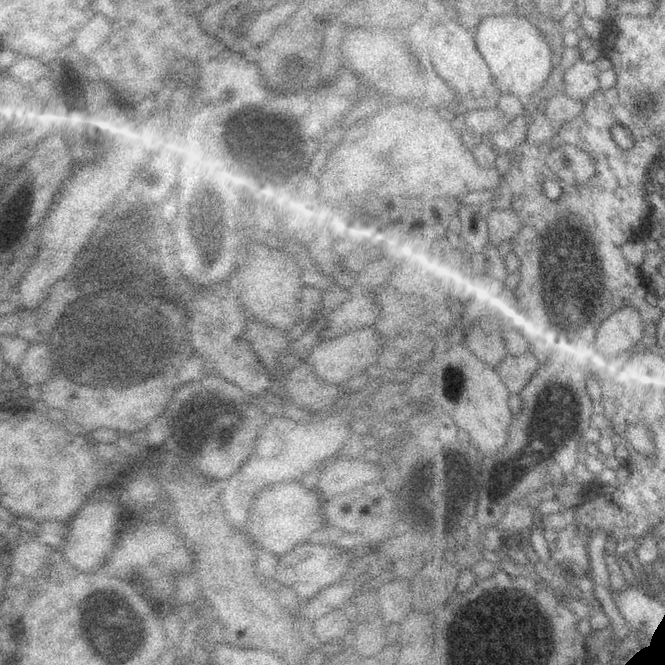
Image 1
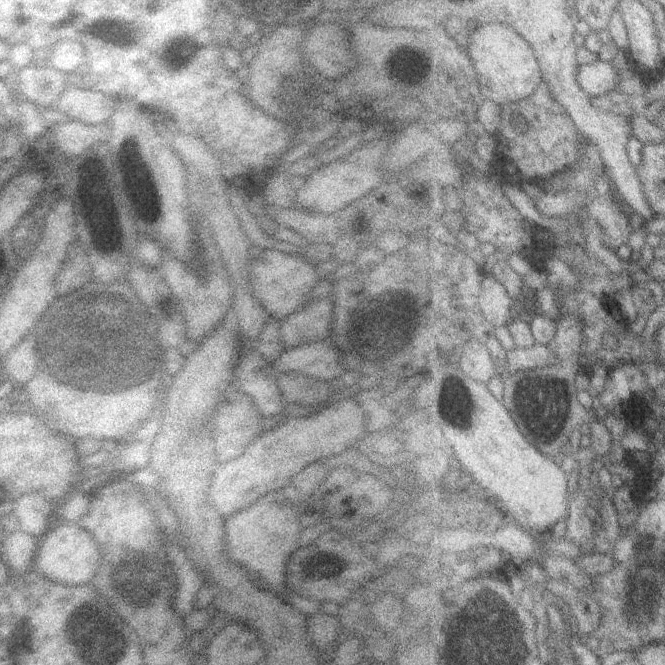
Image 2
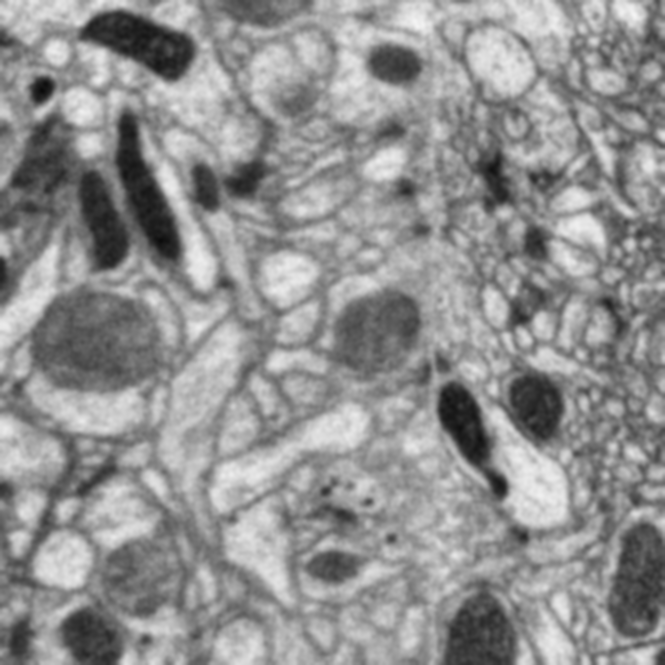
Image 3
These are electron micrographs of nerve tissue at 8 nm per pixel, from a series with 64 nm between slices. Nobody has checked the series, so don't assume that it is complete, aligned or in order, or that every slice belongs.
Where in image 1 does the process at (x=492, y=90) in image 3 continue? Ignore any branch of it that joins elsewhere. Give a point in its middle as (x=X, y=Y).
(x=521, y=57)

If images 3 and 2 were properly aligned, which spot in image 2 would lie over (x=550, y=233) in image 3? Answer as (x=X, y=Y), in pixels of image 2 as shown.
(x=550, y=233)

